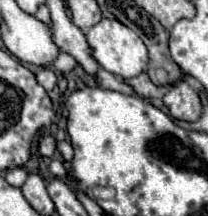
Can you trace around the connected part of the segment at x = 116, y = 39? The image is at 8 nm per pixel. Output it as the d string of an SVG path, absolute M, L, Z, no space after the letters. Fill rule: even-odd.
M101 19L85 35L93 57L105 71L129 79L147 69L145 43L117 19Z

